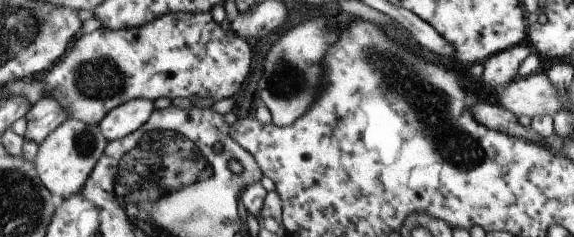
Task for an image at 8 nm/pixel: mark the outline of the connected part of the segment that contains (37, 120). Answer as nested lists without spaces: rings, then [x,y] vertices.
[[[45,95],[33,104],[27,113],[28,128],[24,138],[40,146],[49,135],[64,125],[66,120],[68,117],[65,107],[53,95]]]

